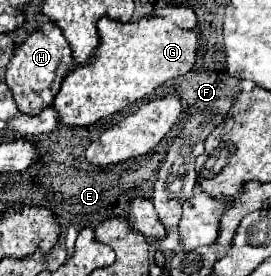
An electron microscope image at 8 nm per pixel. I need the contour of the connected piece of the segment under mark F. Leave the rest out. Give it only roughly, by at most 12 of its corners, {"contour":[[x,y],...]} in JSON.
{"contour":[[198,36],[190,72],[156,96],[182,100],[152,200],[166,232],[194,194],[196,156],[224,120],[238,80],[222,38]]}

